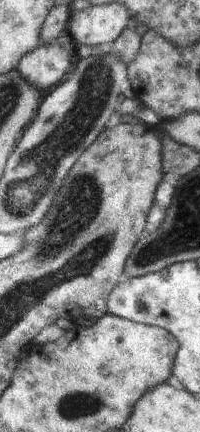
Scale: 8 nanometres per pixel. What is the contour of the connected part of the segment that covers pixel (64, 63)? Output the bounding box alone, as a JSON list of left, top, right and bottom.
[17,41,72,94]

